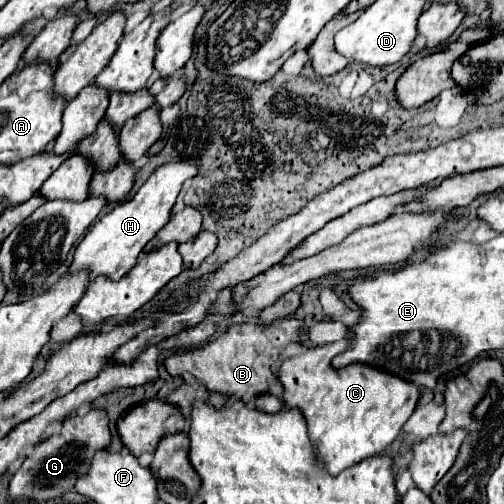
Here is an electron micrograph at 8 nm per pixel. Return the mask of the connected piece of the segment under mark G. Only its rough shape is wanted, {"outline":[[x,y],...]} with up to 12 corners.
{"outline":[[105,409],[65,419],[11,475],[9,499],[73,491],[111,443]]}

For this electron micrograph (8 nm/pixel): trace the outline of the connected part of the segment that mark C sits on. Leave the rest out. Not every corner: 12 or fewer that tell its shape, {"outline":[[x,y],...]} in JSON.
{"outline":[[349,337],[279,367],[333,475],[381,453],[419,387],[333,357]]}

